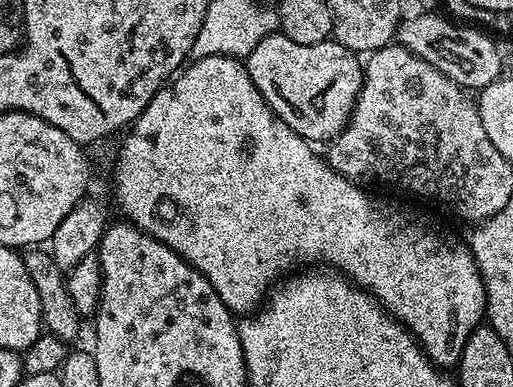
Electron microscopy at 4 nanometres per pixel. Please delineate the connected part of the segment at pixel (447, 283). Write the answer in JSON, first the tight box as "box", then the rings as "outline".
{"box":[115,56,487,370],"outline":[[[231,56],[192,59],[174,79],[160,88],[158,94],[149,102],[149,106],[145,106],[143,113],[135,119],[134,124],[130,125],[129,131],[123,138],[123,149],[120,150],[119,161],[115,164],[115,200],[119,203],[120,210],[128,216],[124,217],[140,232],[157,238],[162,244],[174,250],[182,260],[188,260],[210,282],[221,302],[225,302],[225,306],[232,314],[254,313],[264,303],[265,297],[276,283],[274,280],[282,272],[287,272],[298,264],[311,264],[307,266],[330,266],[342,273],[352,284],[362,288],[364,292],[370,292],[388,316],[398,320],[410,331],[415,343],[422,348],[431,363],[440,369],[451,370],[458,365],[459,356],[463,352],[469,334],[473,334],[473,330],[484,323],[487,291],[470,247],[464,241],[462,244],[457,237],[442,232],[437,225],[431,224],[429,217],[422,216],[411,208],[398,208],[387,200],[378,200],[377,197],[367,193],[370,191],[366,187],[346,180],[340,172],[333,170],[320,153],[318,156],[311,149],[314,148],[312,141],[298,136],[267,105],[265,98],[261,98],[257,86],[253,86],[253,78],[249,78],[247,65],[242,59]]]}

